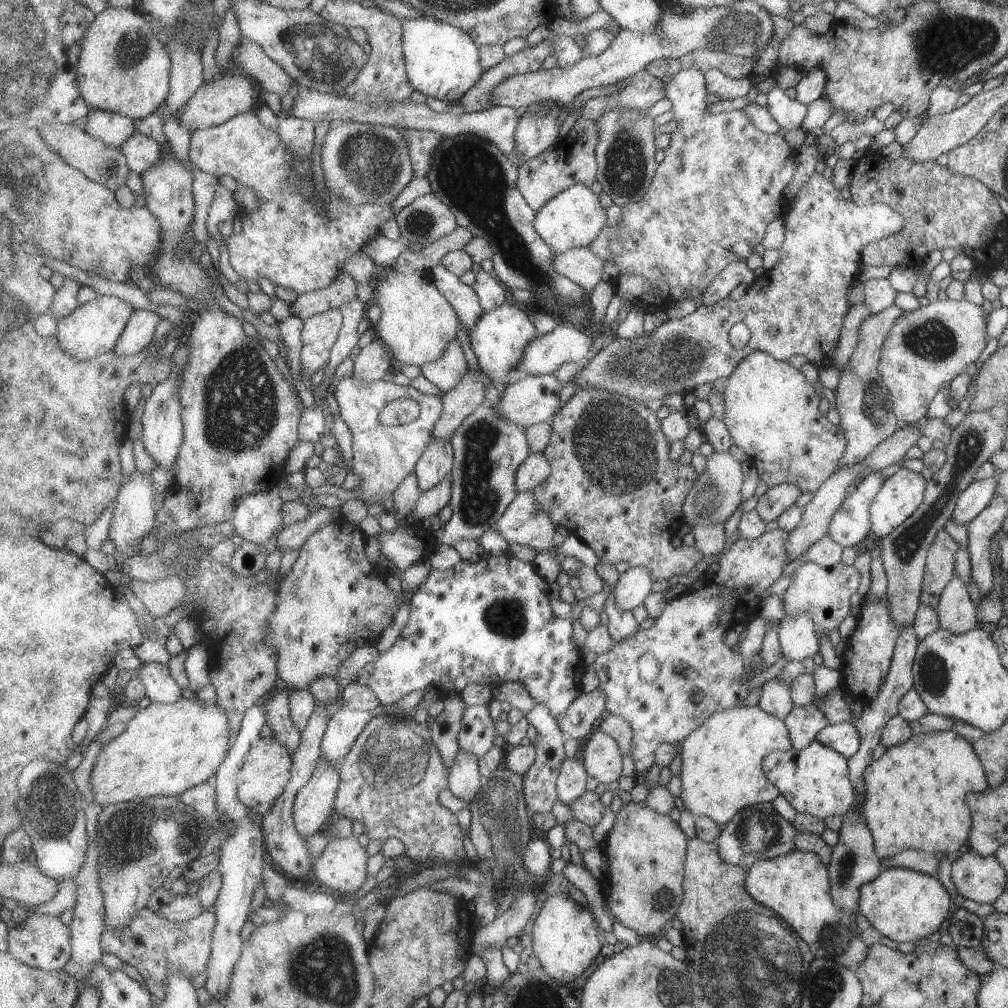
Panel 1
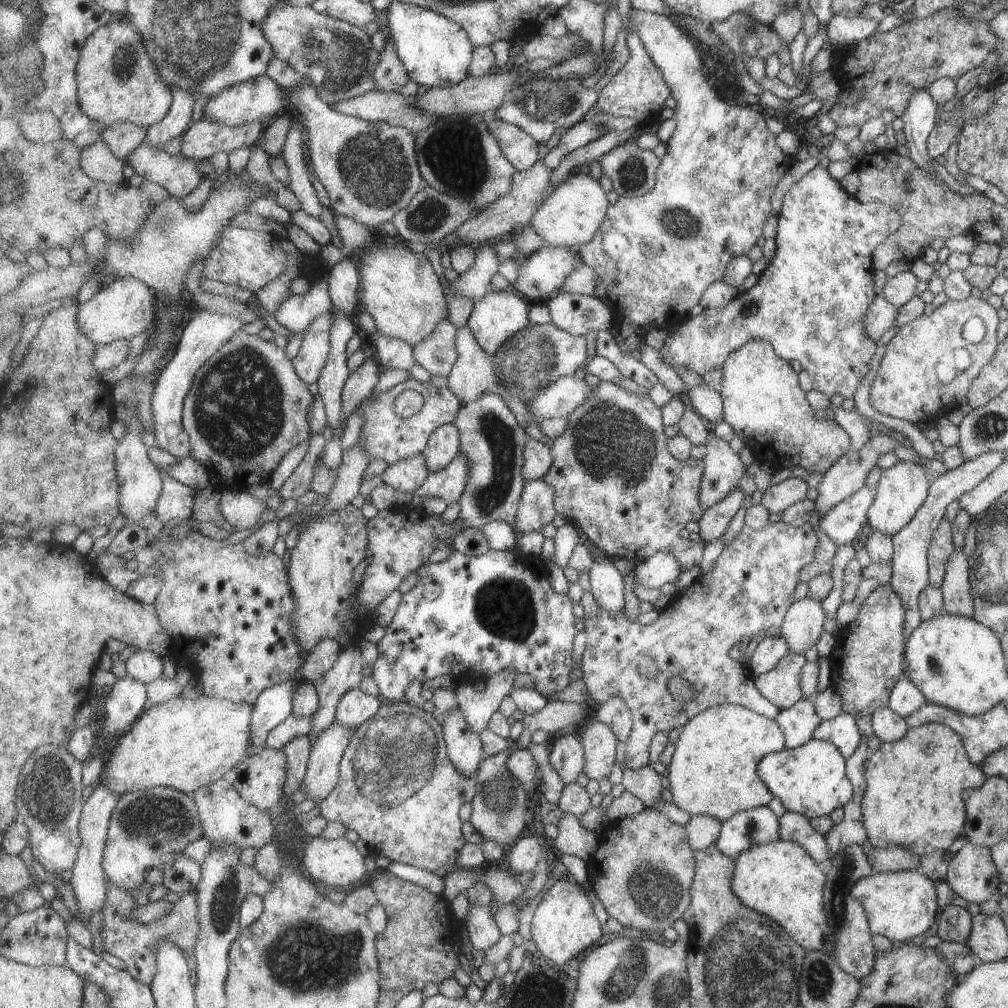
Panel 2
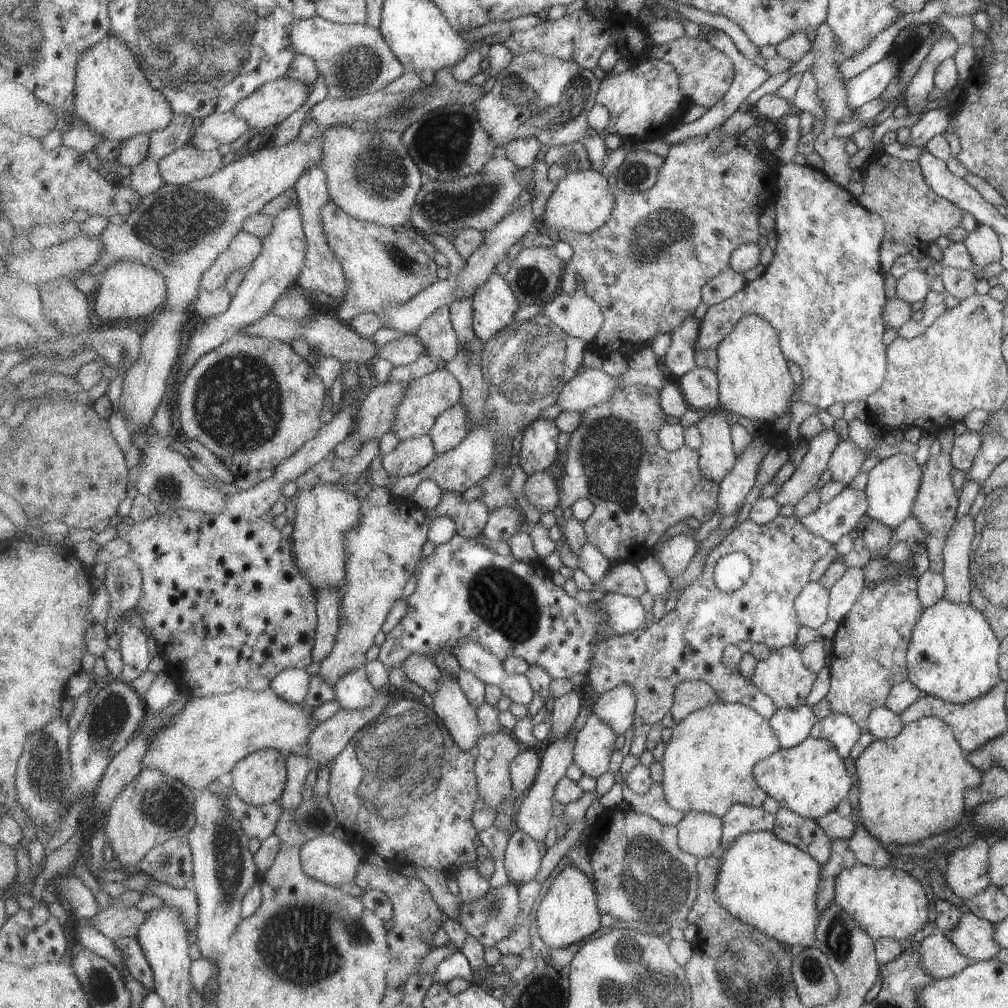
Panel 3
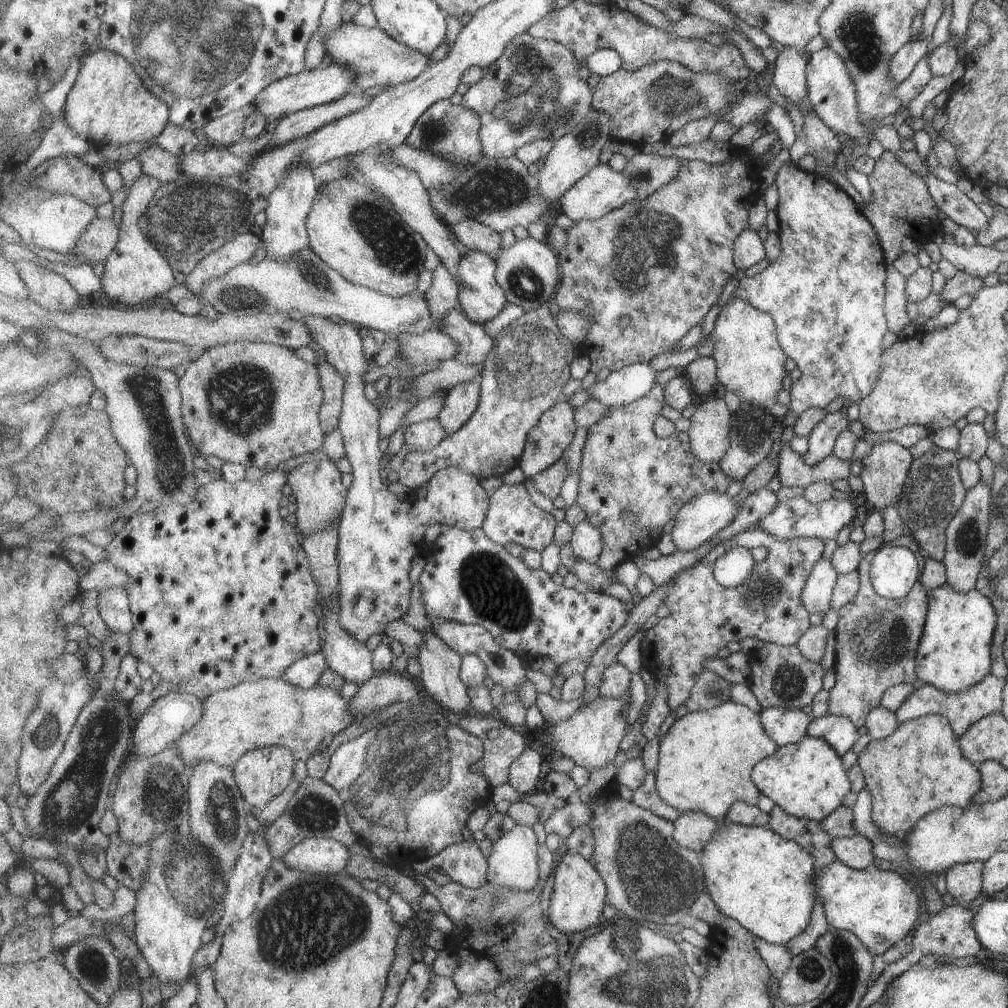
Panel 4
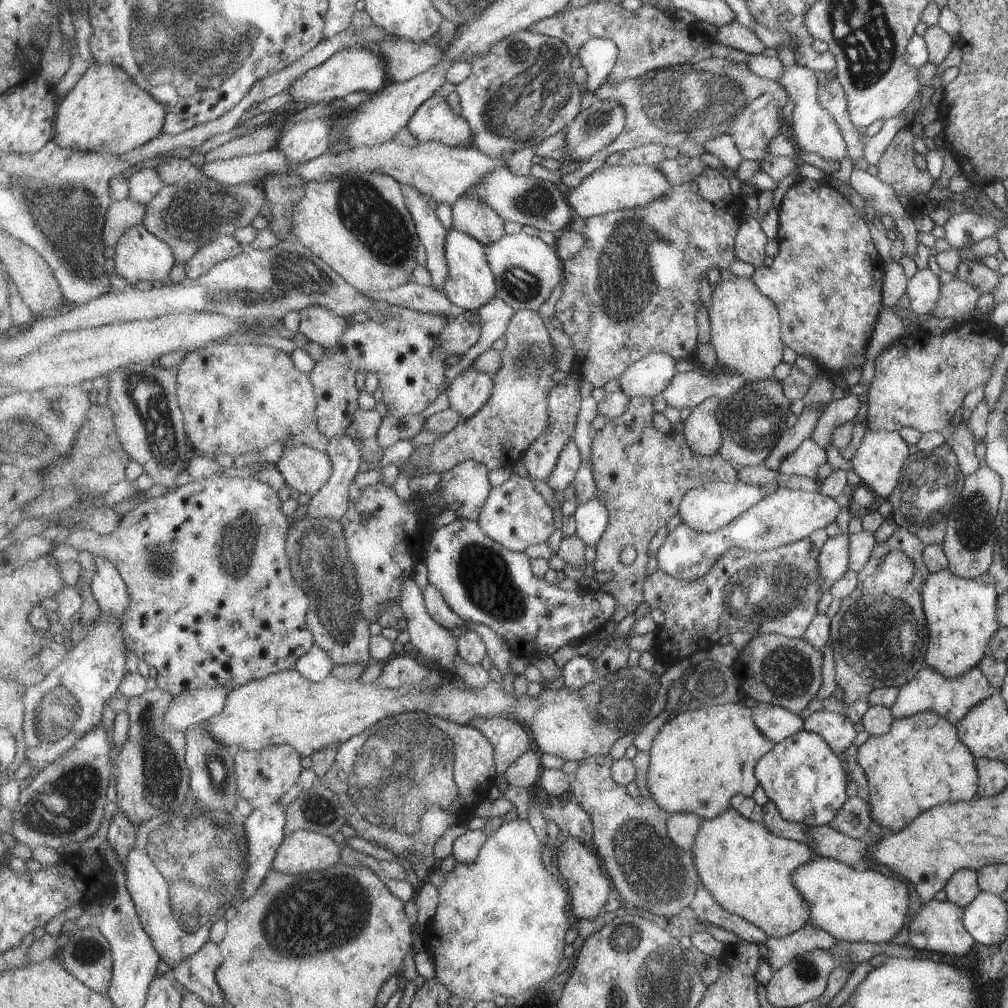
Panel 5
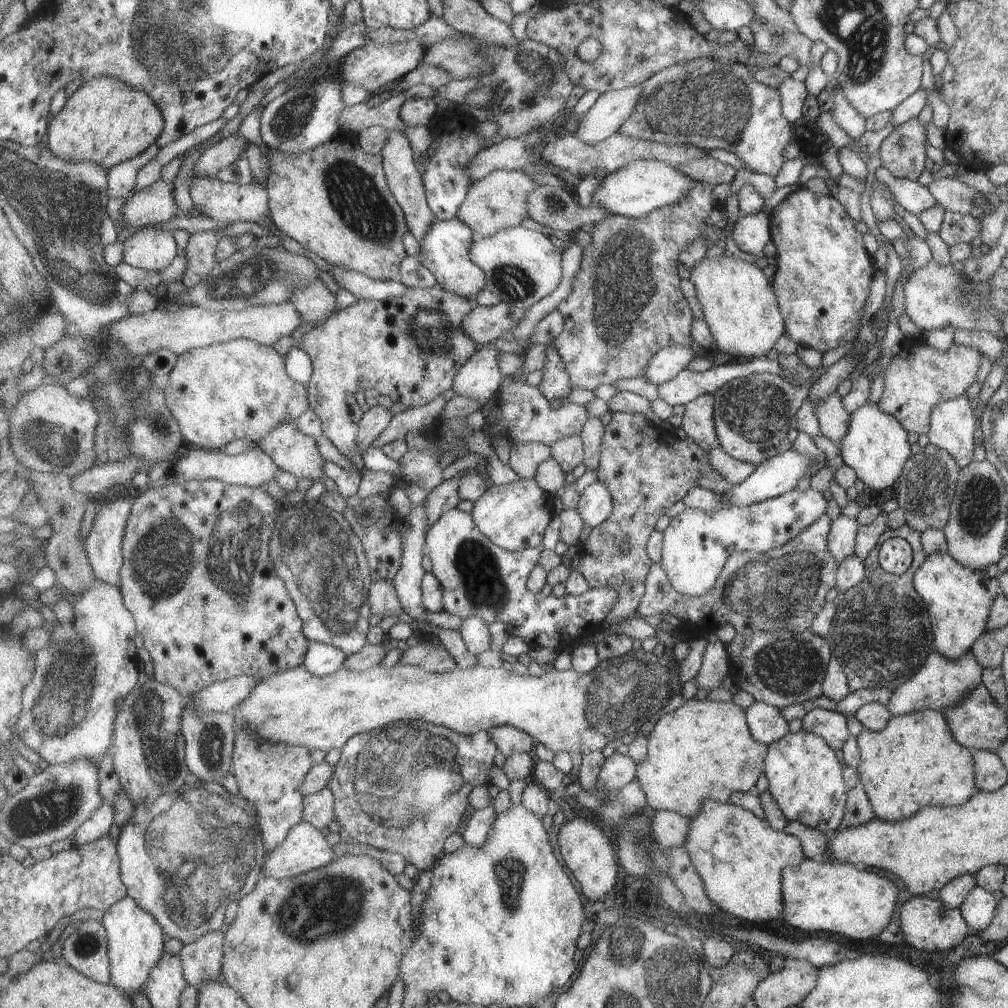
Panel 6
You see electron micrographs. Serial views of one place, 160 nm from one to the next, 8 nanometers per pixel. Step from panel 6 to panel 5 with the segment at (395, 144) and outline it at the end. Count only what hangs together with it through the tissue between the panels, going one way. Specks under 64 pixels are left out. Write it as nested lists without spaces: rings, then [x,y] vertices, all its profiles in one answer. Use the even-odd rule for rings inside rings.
[[[402,186],[409,211],[415,220],[421,245],[426,249],[426,266],[433,274],[432,288],[444,291],[445,280],[449,277],[449,266],[445,258],[448,230],[437,217],[436,209],[429,206],[427,195],[415,186]]]

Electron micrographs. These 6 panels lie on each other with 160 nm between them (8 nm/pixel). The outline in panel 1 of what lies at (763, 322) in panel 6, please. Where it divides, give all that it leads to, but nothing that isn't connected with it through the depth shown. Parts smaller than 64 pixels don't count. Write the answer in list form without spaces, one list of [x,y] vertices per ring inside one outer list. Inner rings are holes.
[[[753,352],[741,360],[736,372],[726,384],[725,424],[731,432],[734,444],[740,447],[749,457],[749,461],[757,470],[760,483],[768,487],[777,484],[795,484],[802,492],[816,492],[834,471],[844,455],[847,440],[838,425],[827,422],[819,412],[819,396],[815,394],[813,386],[803,378],[799,370],[789,366],[787,362],[772,358],[767,352]]]

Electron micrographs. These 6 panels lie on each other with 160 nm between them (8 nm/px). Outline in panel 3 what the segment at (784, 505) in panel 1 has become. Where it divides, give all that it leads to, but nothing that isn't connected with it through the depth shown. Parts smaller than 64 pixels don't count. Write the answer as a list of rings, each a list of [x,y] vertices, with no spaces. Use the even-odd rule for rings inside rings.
[[[835,428],[821,430],[808,440],[808,448],[801,462],[789,480],[781,484],[781,488],[773,494],[777,504],[784,506],[795,505],[819,481],[819,476],[828,468],[828,460],[835,446],[841,441]]]

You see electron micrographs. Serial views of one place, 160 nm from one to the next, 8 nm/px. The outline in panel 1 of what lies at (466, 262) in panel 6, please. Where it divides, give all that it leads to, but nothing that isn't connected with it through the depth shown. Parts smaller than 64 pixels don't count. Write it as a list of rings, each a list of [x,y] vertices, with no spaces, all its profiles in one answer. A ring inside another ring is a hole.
[[[505,302],[500,308],[489,310],[475,322],[469,332],[472,350],[480,368],[497,382],[510,384],[513,381],[513,368],[517,368],[523,360],[525,348],[540,336],[534,324],[532,314],[525,314],[522,309]]]

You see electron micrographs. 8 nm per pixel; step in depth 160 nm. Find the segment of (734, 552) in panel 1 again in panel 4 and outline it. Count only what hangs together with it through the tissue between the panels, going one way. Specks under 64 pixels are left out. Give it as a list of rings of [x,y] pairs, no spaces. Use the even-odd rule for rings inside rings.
[[[750,527],[731,540],[715,545],[697,564],[685,568],[671,580],[671,592],[663,598],[670,614],[643,634],[640,645],[642,665],[656,681],[661,680],[671,709],[686,705],[691,698],[699,674],[706,670],[703,660],[717,657],[731,642],[756,637],[772,644],[796,645],[810,628],[809,612],[801,604],[801,590],[812,567],[821,559],[823,547],[824,541],[819,538],[777,540]],[[758,546],[765,547],[767,556],[755,564],[745,584],[725,588],[717,582],[715,564],[719,556],[733,548],[753,550]]]

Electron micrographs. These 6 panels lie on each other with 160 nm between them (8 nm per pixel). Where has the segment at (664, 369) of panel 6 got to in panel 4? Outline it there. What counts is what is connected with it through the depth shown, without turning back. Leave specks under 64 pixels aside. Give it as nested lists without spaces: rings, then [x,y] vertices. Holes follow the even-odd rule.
[[[635,363],[613,371],[603,380],[588,389],[594,400],[607,406],[624,406],[645,397],[657,386],[657,373],[647,363]]]

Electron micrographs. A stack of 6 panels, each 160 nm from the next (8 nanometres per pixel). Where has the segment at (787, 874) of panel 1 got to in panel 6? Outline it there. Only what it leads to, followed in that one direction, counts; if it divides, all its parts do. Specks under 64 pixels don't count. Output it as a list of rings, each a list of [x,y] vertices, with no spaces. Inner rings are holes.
[[[706,799],[699,814],[692,819],[684,849],[691,856],[706,884],[709,898],[716,902],[721,910],[737,919],[749,922],[771,922],[784,912],[782,903],[782,872],[788,865],[796,865],[803,859],[803,849],[797,837],[773,830],[768,821],[761,819],[754,812],[731,803],[722,803],[715,799]]]

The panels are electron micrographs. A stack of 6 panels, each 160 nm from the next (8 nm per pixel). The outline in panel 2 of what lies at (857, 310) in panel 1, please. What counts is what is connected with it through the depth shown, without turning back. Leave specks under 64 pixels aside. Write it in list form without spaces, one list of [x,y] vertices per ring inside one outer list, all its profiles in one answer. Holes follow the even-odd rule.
[[[882,294],[875,296],[863,316],[864,335],[875,343],[892,326],[897,311],[898,307],[887,302]]]

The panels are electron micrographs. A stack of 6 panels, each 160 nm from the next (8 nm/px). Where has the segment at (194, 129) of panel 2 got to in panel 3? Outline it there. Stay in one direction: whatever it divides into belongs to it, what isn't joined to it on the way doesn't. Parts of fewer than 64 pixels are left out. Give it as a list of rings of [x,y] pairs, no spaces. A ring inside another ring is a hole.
[[[235,112],[215,113],[202,120],[191,138],[191,145],[203,151],[213,151],[223,144],[239,140],[250,128],[249,122],[239,118]]]

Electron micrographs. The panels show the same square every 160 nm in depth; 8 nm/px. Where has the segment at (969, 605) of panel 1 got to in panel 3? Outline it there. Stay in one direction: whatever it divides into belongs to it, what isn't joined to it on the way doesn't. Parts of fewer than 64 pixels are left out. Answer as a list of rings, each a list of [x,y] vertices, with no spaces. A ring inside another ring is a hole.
[[[969,514],[956,516],[951,522],[951,528],[947,532],[942,551],[941,575],[945,582],[945,590],[942,598],[947,598],[949,602],[969,603],[970,592],[972,591],[971,578],[969,577],[969,566],[972,562],[972,540],[976,531],[976,518],[971,518]]]

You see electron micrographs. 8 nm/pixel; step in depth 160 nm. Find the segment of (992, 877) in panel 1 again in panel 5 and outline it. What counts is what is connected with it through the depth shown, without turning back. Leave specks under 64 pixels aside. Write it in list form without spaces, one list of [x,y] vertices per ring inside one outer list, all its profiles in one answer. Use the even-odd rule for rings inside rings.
[[[969,869],[957,870],[942,889],[947,901],[959,905],[962,910],[976,899],[979,892],[976,872]]]

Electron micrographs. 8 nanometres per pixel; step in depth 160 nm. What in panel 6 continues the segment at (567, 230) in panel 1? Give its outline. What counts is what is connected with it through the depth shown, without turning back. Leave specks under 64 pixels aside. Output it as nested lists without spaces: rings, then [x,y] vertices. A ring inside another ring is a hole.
[[[660,158],[639,159],[608,174],[600,181],[600,185],[595,188],[593,202],[610,213],[641,218],[659,207],[680,202],[680,198],[693,187],[696,187],[696,180]]]

